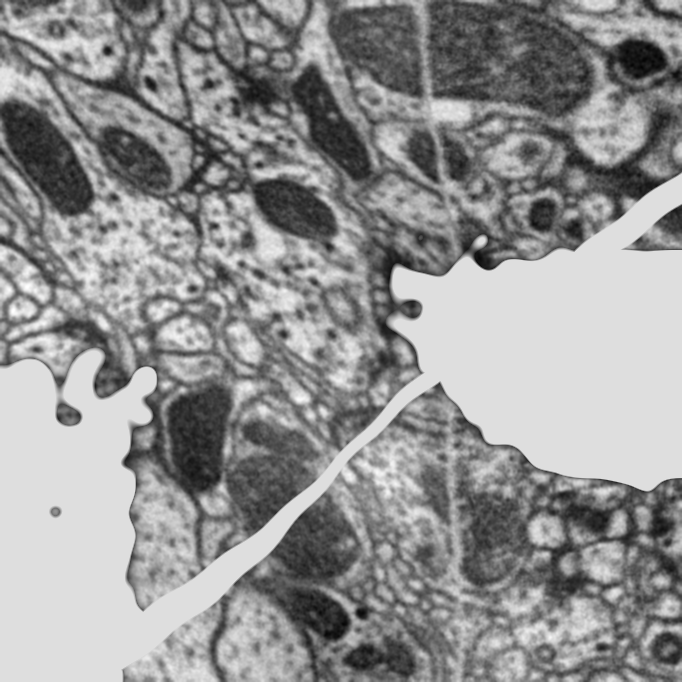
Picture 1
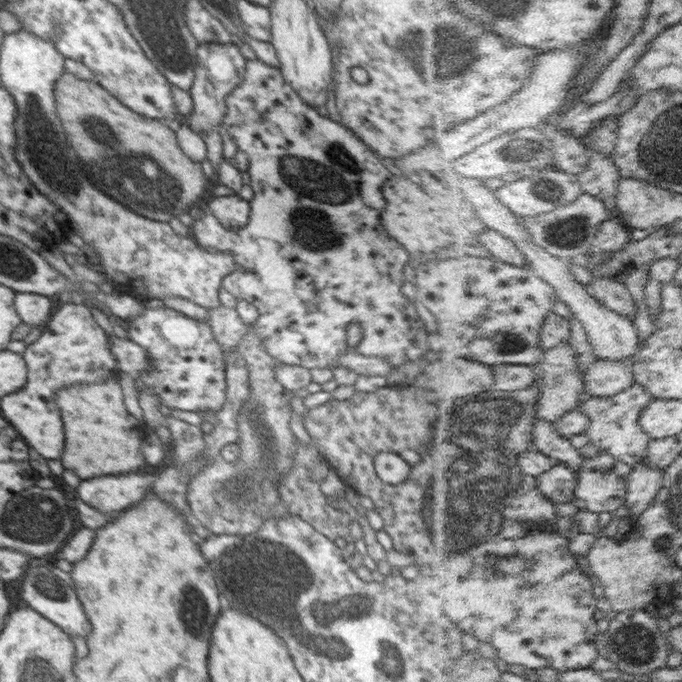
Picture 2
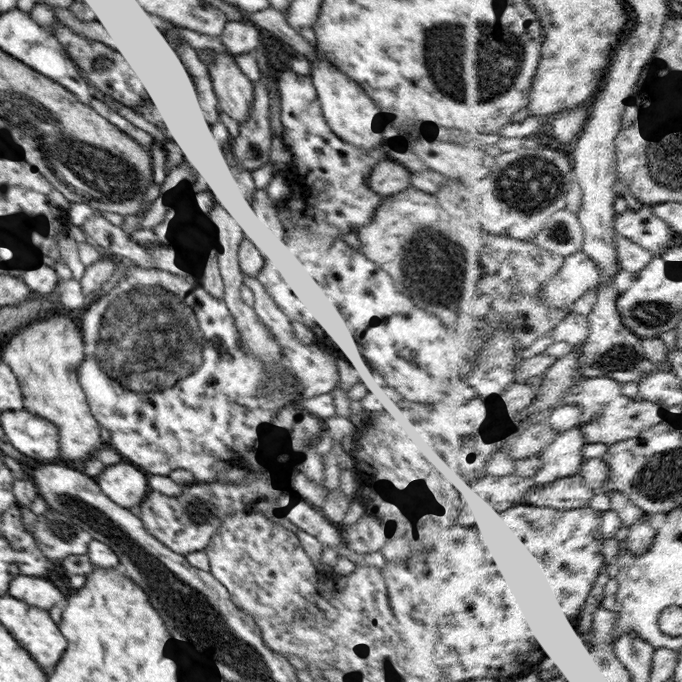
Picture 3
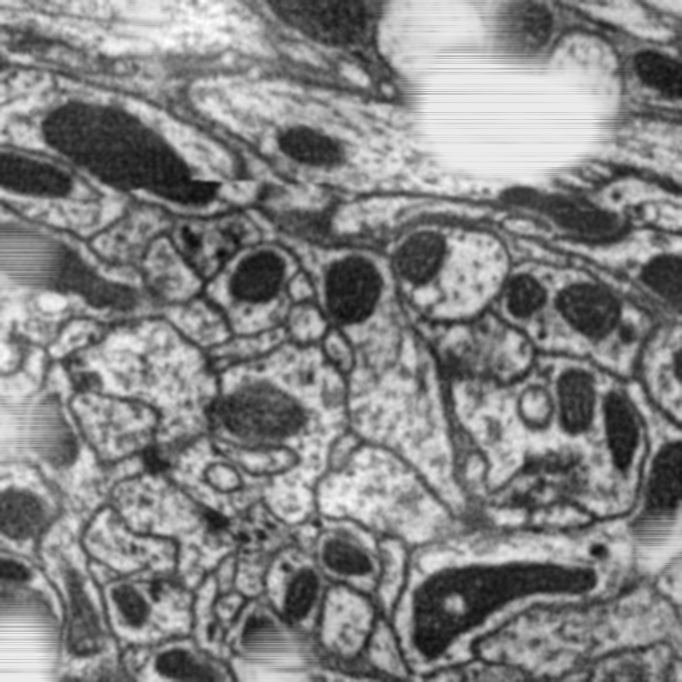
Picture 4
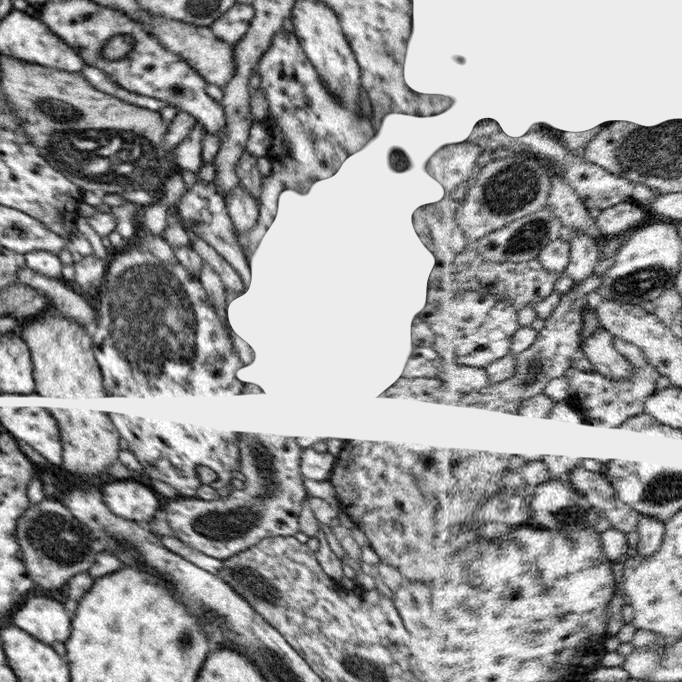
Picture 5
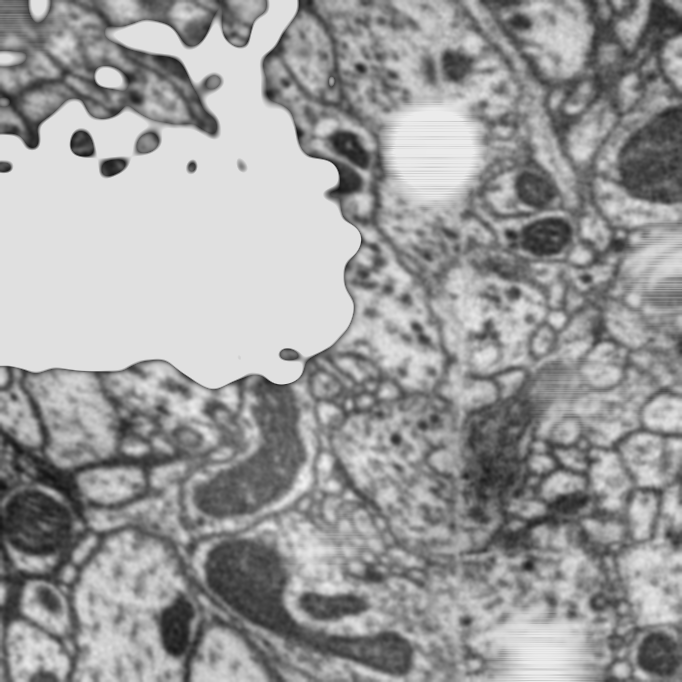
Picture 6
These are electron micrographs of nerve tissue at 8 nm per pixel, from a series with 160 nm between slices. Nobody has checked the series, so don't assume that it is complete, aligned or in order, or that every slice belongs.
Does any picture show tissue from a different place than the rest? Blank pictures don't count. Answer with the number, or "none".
4

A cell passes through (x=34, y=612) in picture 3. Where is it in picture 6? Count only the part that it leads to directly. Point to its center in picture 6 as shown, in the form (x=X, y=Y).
(x=39, y=667)

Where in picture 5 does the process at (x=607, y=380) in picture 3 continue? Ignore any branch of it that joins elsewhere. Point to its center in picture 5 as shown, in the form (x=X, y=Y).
(x=601, y=401)

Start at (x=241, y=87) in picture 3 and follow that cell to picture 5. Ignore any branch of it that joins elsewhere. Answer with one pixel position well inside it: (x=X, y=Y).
(x=195, y=43)

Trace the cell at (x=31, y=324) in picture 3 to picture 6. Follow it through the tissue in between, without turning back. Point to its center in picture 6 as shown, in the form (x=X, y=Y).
(x=82, y=427)

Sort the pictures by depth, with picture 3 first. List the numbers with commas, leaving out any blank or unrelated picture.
3, 5, 6, 2, 1

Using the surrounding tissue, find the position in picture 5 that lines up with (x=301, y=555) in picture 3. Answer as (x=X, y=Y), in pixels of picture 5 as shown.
(x=316, y=564)

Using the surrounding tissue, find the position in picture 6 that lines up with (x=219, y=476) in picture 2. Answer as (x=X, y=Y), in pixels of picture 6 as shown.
(x=222, y=477)

